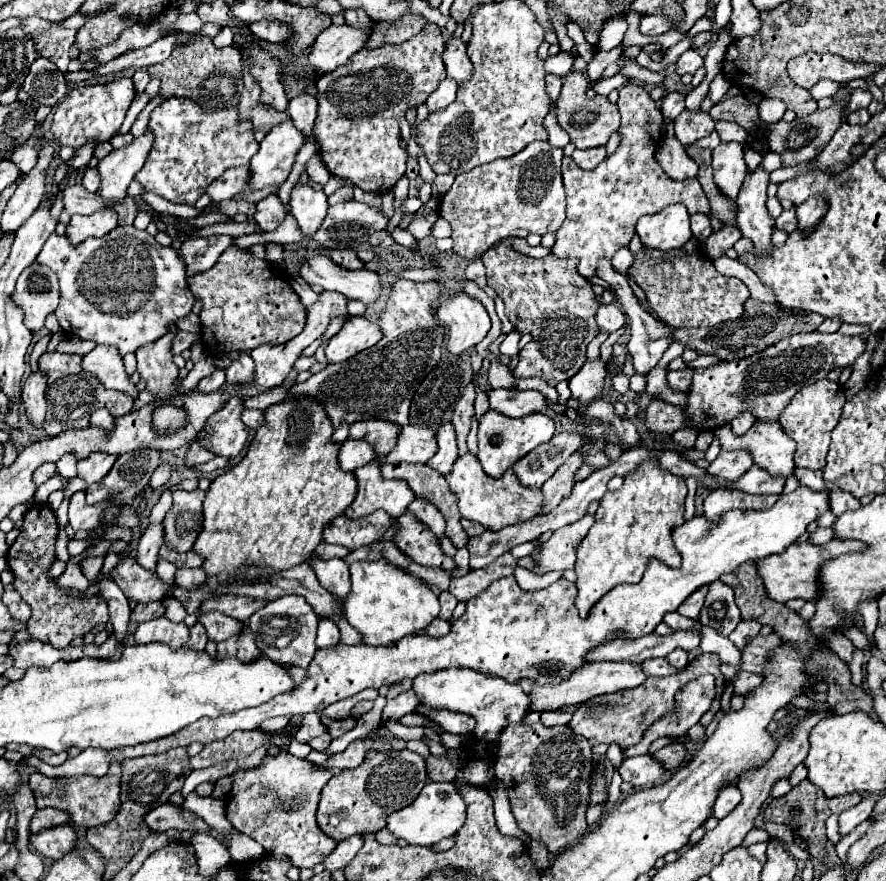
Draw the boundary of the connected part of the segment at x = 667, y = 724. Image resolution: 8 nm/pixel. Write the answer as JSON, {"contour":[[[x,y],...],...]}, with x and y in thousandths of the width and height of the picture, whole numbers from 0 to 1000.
{"contour":[[[792,766],[786,773],[777,775],[770,784],[763,787],[765,805],[740,818],[725,837],[725,841],[716,848],[709,848],[704,852],[704,859],[716,857],[729,857],[734,850],[734,843],[747,834],[761,834],[772,837],[781,823],[790,818],[790,814],[801,805],[806,791],[808,791],[808,775],[804,766]]]}

